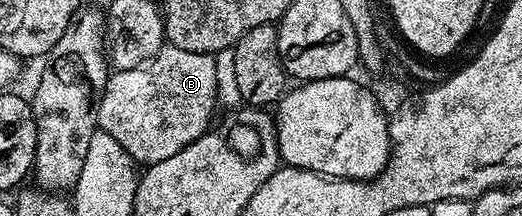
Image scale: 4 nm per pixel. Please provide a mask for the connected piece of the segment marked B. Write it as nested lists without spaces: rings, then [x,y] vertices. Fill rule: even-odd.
[[[164,45],[159,50],[158,63],[159,67],[144,65],[128,71],[115,71],[108,78],[107,88],[99,106],[98,130],[113,137],[114,141],[125,149],[125,153],[129,153],[129,157],[139,165],[165,161],[165,157],[173,157],[173,153],[181,153],[185,145],[207,134],[212,126],[211,114],[215,109],[217,110],[218,93],[214,55],[189,53],[185,49]]]

